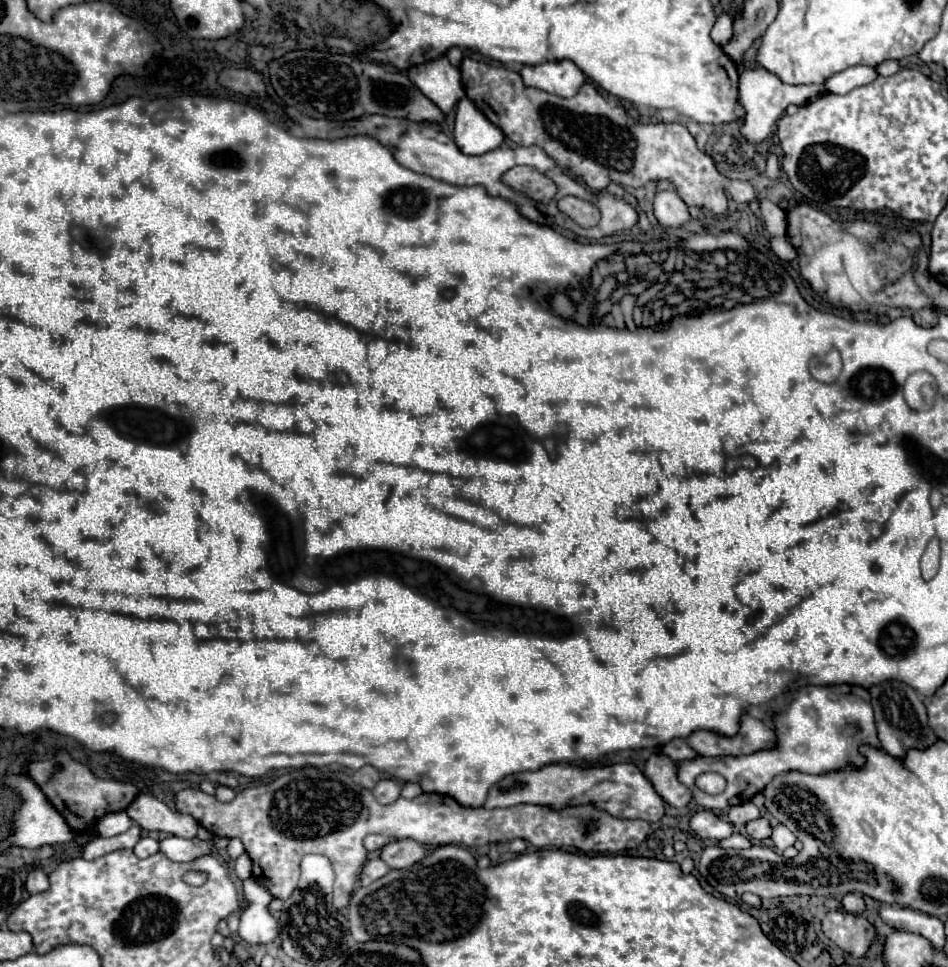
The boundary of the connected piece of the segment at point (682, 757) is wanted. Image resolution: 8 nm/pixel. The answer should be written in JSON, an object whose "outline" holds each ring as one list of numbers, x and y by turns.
{"outline":[[673,739,671,743,663,745,661,751,663,751,665,755,669,755,673,761,693,761,693,759,699,757,697,751,687,745,685,739]]}

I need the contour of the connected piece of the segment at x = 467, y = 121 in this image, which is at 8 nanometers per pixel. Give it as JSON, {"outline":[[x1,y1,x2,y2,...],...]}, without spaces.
{"outline":[[461,99,455,115,455,143,469,155,483,155,497,149,505,135,493,125,471,99]]}

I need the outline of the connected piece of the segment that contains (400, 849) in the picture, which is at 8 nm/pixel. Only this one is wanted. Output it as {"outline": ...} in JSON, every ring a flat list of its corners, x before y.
{"outline":[[401,839,401,841,391,841,381,849,381,859,391,867,391,869,407,869,415,865,417,861,423,861,427,855,425,847,419,841,413,839]]}

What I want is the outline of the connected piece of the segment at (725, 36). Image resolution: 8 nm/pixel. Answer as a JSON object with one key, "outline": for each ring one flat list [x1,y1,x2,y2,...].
{"outline":[[721,13,717,17,717,23,713,25,713,31,711,31,711,37,717,45,725,45,731,37,733,37,733,17,729,13]]}

